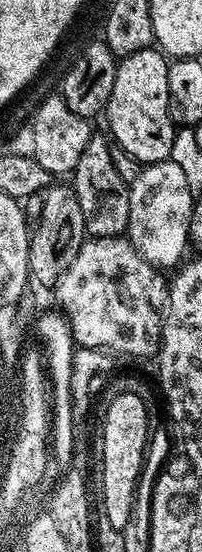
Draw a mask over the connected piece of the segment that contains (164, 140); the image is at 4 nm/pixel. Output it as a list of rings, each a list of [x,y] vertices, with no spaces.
[[[154,46],[146,47],[132,55],[122,56],[118,60],[113,81],[113,93],[109,93],[105,120],[111,126],[110,138],[117,147],[125,153],[133,156],[142,165],[148,163],[160,163],[171,158],[173,141],[177,130],[177,124],[171,118],[171,106],[169,105],[169,73],[167,72],[168,56]]]

